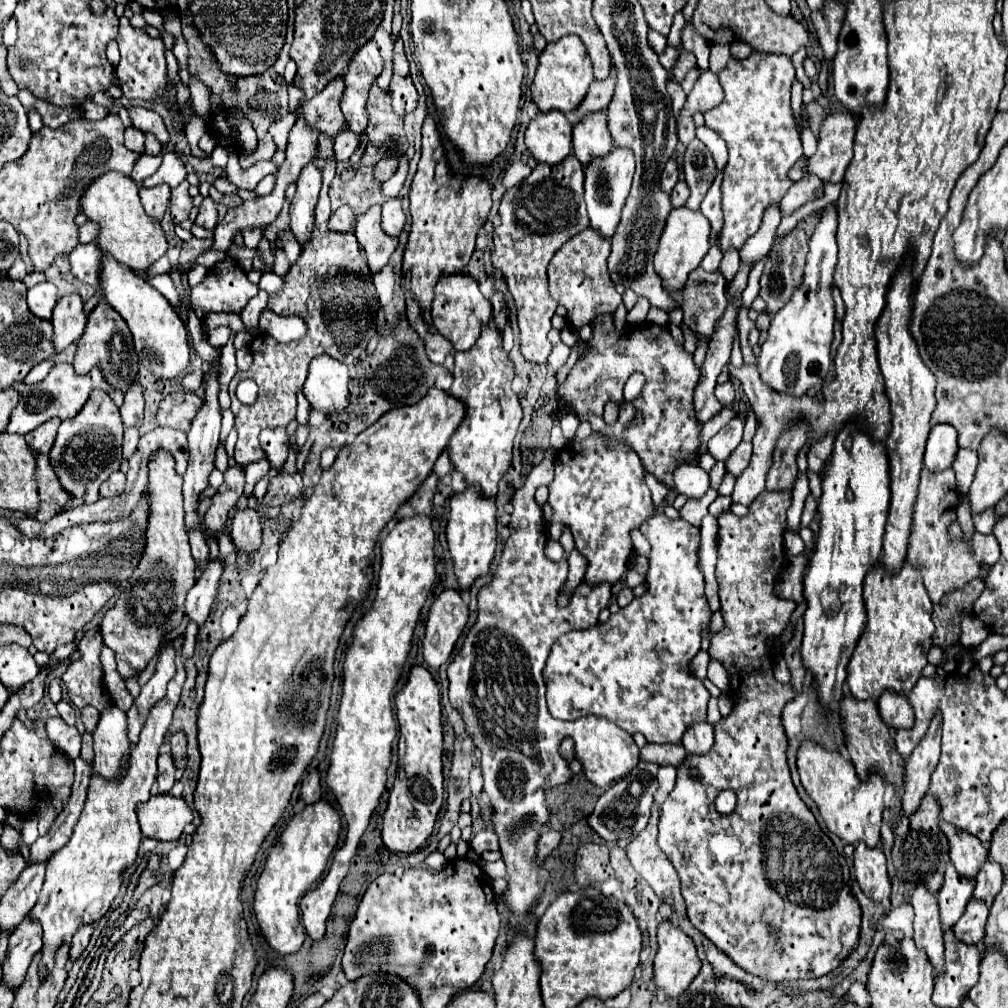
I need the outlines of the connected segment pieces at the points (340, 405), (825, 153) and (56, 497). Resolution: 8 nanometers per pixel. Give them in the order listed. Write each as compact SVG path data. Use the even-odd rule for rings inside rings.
M318 356L312 360L308 380L304 384L304 396L310 406L324 416L336 416L350 404L350 370L346 364L332 360L330 356Z
M836 110L820 126L816 154L808 160L808 172L824 182L840 182L852 160L858 118L848 110Z
M36 454L36 478L38 478L38 492L40 492L40 512L36 514L38 522L48 522L50 518L62 514L72 500L72 496L62 488L48 456Z

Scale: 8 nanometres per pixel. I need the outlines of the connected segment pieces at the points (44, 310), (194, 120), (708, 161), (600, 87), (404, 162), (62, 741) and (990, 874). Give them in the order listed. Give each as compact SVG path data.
M50 282L36 284L28 290L28 308L34 316L42 320L50 320L52 310L56 306L56 286Z
M192 114L192 118L186 122L184 132L186 132L186 140L188 140L188 144L190 144L192 154L198 156L198 158L210 158L210 154L206 154L206 152L202 152L202 150L198 148L198 140L200 140L200 136L206 132L202 118L196 116L196 114Z
M694 138L692 144L688 144L688 148L686 148L684 174L686 174L686 184L692 192L686 206L692 210L698 210L700 200L706 196L708 188L712 186L712 182L716 178L714 160L712 160L710 152L704 148L704 144L700 144L698 138Z
M612 66L610 70L610 76L606 80L594 80L590 84L590 90L588 90L588 96L586 100L580 104L576 116L582 118L584 114L588 112L600 112L600 110L606 110L612 96L614 96L614 88L616 88L616 68Z
M402 156L402 158L400 158L400 166L398 166L396 174L394 174L390 180L386 180L386 182L382 184L382 194L384 194L384 196L392 196L392 190L394 190L394 196L398 196L400 188L404 186L406 174L408 174L408 158L406 158L406 156Z
M60 716L56 718L48 718L46 720L46 730L48 730L48 738L56 744L56 748L60 748L70 760L74 760L76 756L80 756L80 746L82 746L82 738L80 732L74 726L68 726Z
M986 860L974 882L976 882L976 890L974 890L974 896L980 898L980 900L986 900L986 902L992 902L996 898L996 892L1000 892L1000 884L1004 880L1004 872L1000 868L1000 864L996 864L994 860Z

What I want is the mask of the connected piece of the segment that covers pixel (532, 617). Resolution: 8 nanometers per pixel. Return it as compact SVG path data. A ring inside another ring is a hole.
M544 458L540 464L532 468L526 478L526 484L514 494L512 504L512 520L510 520L510 538L506 540L502 560L494 572L490 584L484 584L478 592L478 618L474 626L468 630L462 650L454 656L448 666L448 680L450 680L450 704L462 714L466 732L472 736L474 744L482 750L480 766L484 776L484 792L490 796L492 816L490 822L500 842L500 854L508 870L508 890L504 892L504 906L508 910L508 928L516 934L524 934L528 938L534 936L536 930L536 916L532 914L532 906L544 892L546 882L550 880L550 872L536 862L538 856L538 838L540 828L548 824L550 810L546 806L546 790L556 788L560 784L568 784L572 780L572 772L568 768L566 758L560 756L560 743L566 737L574 738L576 742L576 758L582 762L588 780L596 786L610 786L610 782L624 778L632 768L638 764L638 746L628 732L618 728L606 718L584 716L578 720L563 721L552 718L546 708L546 686L542 682L542 668L544 660L550 654L552 644L570 630L586 630L596 626L598 614L610 602L610 588L608 584L600 584L600 588L588 588L588 584L580 584L570 600L568 608L556 606L556 594L566 580L568 564L552 562L544 554L544 544L548 540L546 524L542 518L542 508L534 500L534 492L538 486L550 484L554 478L554 462Z

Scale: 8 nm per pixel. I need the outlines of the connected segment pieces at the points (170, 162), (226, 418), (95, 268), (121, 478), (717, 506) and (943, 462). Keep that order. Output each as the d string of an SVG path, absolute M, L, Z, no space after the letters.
M164 154L164 160L162 160L162 166L158 168L158 172L150 178L146 178L142 182L142 186L150 188L150 186L158 186L158 184L168 184L170 188L176 188L184 178L186 178L186 168L182 162L178 162L178 156L176 154Z
M222 410L222 432L220 432L222 444L226 444L226 438L228 438L232 428L234 428L234 414L230 410Z
M78 244L70 252L72 274L78 280L96 286L96 276L100 272L100 260L102 260L102 250L96 244Z
M118 470L100 486L100 496L102 498L114 498L124 490L124 484L126 484L126 476Z
M718 496L712 504L710 504L710 514L712 516L720 516L724 512L730 510L730 504L732 504L732 498L730 496Z
M934 424L928 436L924 466L930 472L942 472L950 468L958 450L958 434L950 424Z

